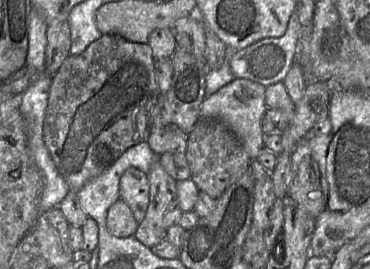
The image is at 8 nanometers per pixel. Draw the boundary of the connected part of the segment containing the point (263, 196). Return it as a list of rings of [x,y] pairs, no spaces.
[[[252,159],[249,170],[255,180],[255,198],[253,205],[253,226],[264,231],[271,218],[271,210],[276,200],[271,173],[257,159]]]

